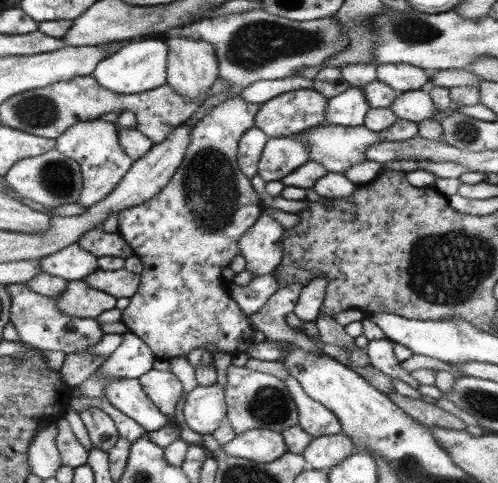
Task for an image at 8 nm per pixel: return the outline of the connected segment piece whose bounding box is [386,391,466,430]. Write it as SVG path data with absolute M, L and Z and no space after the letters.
M397 392L386 394L390 402L405 412L413 421L427 428L435 426L436 428L451 428L453 430L463 430L466 428L461 420L452 416L445 410L440 410L435 403L425 403L413 398L406 398Z

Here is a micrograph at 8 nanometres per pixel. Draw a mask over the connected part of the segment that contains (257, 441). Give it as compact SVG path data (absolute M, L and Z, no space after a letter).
M259 428L235 435L219 448L226 456L257 463L275 461L286 453L281 433Z

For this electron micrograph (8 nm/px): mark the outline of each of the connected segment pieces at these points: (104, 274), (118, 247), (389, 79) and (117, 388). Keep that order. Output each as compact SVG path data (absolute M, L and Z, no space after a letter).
M124 268L116 271L103 271L101 269L87 274L82 280L89 287L107 293L113 298L129 298L136 293L140 283L138 274L129 272Z
M97 226L83 232L75 243L96 257L115 256L125 260L133 255L133 250L118 233L108 232L104 226Z
M378 64L375 74L379 82L399 93L424 90L430 86L431 72L409 64Z
M114 378L108 381L104 397L121 415L131 418L146 432L170 425L170 420L149 401L136 379Z

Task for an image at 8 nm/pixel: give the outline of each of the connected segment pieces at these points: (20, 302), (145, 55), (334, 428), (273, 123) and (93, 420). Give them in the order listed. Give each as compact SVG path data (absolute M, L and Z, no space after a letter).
M25 283L7 285L6 289L11 299L9 322L15 327L18 340L35 349L61 351L66 355L81 352L83 347L95 345L104 333L96 319L71 317L59 311L53 299L31 291Z
M163 37L131 40L117 52L104 57L90 74L99 86L115 94L135 94L166 84L167 46Z
M292 376L284 380L283 385L288 391L298 413L297 425L309 436L335 435L341 433L339 420L322 404L314 402L303 393Z
M311 88L284 92L275 98L261 103L261 107L255 113L254 127L259 128L268 138L277 138L303 133L319 123L323 123L325 117L325 105L327 98Z
M85 408L78 412L93 448L99 448L102 452L109 451L118 439L114 423L111 418L99 408Z

